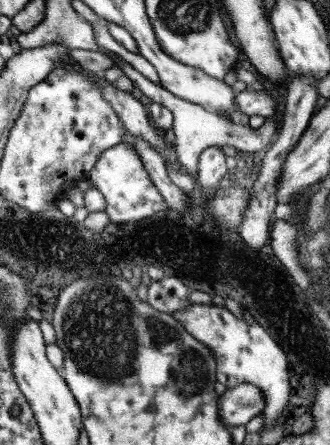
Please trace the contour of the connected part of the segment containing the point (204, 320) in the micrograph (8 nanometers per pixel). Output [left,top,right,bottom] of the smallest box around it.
[173,304,290,429]

